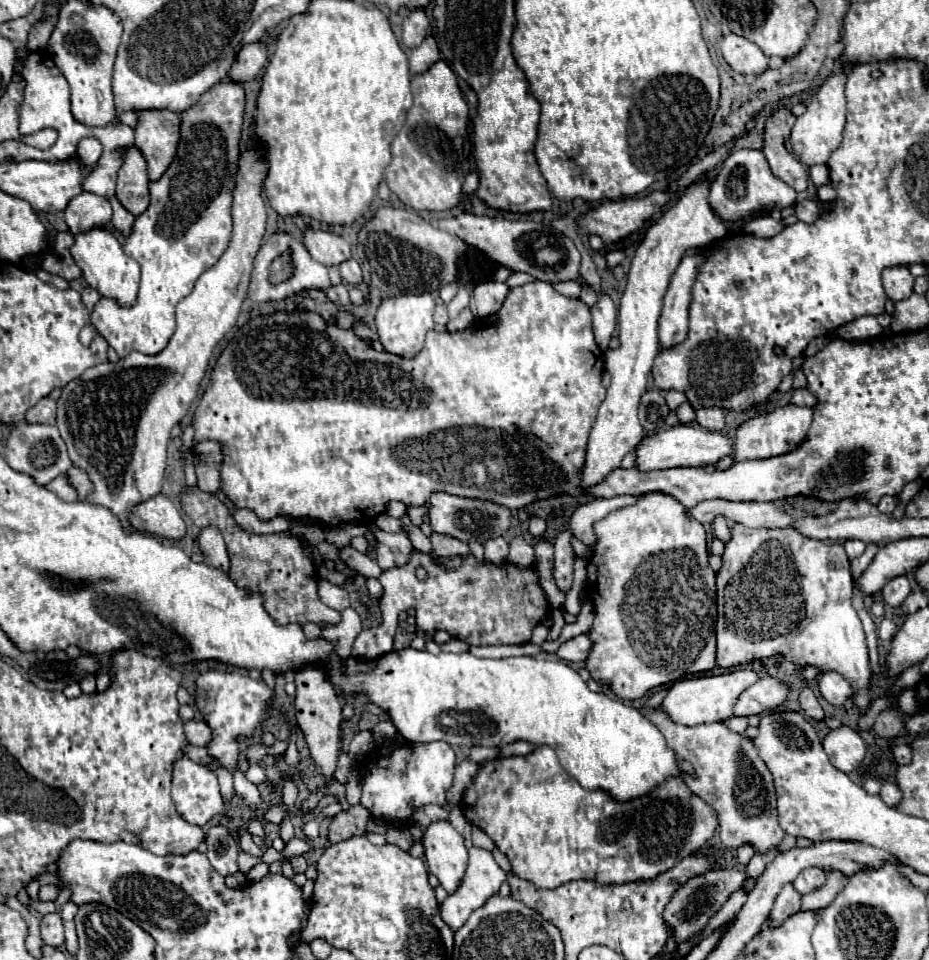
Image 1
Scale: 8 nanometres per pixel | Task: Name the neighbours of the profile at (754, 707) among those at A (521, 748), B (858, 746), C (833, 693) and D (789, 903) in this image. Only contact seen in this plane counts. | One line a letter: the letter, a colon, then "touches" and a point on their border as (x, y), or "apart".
A: apart
B: apart
C: apart
D: apart

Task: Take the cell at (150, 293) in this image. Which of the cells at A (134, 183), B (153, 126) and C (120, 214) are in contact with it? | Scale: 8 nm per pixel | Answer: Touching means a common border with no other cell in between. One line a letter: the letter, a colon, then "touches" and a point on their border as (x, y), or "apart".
A: touches (149, 200)
B: touches (174, 151)
C: touches (131, 228)

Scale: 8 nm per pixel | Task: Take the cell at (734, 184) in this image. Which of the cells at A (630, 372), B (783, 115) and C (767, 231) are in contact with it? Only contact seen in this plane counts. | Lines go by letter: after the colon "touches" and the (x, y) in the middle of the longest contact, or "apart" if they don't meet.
A: touches (712, 209)
B: touches (775, 175)
C: touches (751, 216)

